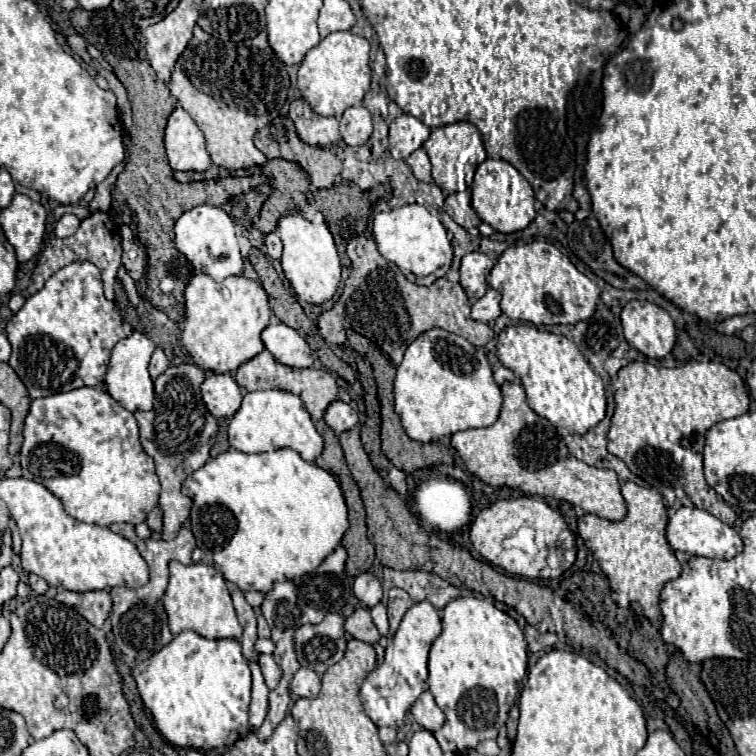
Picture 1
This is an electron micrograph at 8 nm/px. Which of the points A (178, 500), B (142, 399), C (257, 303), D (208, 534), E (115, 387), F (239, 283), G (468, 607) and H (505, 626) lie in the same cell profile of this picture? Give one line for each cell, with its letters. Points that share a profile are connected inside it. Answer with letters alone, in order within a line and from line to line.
A
B E
C F
D
G H

